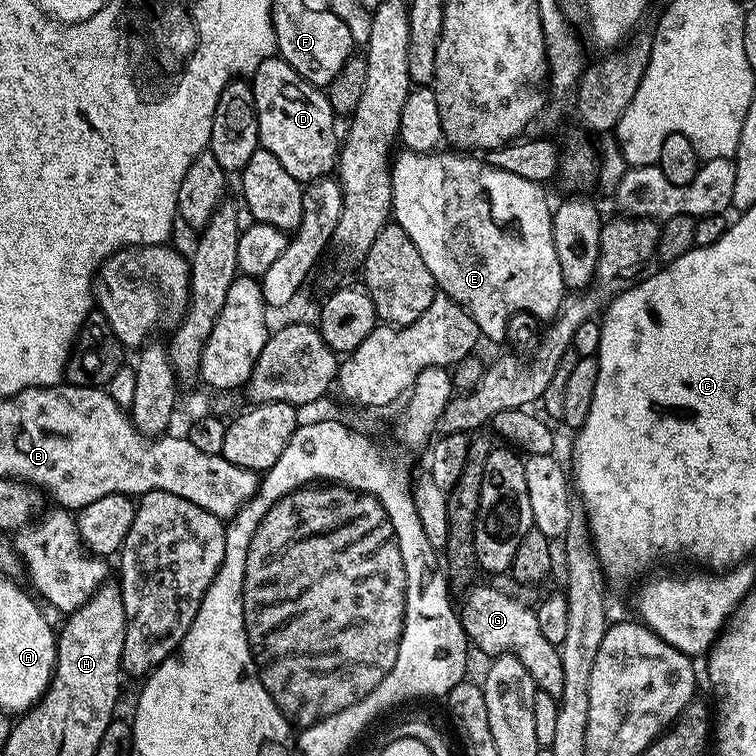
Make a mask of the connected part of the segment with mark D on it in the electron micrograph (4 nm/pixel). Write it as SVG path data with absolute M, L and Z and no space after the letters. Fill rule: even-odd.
M279 58L263 60L256 67L255 72L251 73L250 83L254 94L254 102L256 103L260 148L265 152L274 154L274 158L278 158L278 162L282 162L282 166L286 166L286 171L295 180L309 182L320 177L327 177L338 164L337 117L332 111L327 95L321 89L302 79L286 61Z

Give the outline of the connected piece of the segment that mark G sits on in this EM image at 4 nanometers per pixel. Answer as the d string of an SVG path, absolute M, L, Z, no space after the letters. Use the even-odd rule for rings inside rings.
M477 583L463 593L464 601L458 604L460 625L468 635L473 649L481 648L488 658L505 654L516 656L526 670L530 670L530 678L534 678L537 689L559 698L562 694L562 662L557 645L546 642L546 637L538 627L535 611L527 608L520 600L491 588L488 584Z

